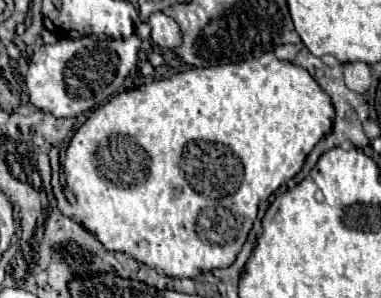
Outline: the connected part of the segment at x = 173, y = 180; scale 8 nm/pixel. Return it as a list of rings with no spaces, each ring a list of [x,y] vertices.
[[[273,52],[263,54],[261,58],[243,60],[237,64],[213,66],[213,68],[189,68],[165,80],[151,81],[138,87],[126,89],[125,92],[111,98],[107,104],[95,108],[87,122],[73,134],[67,150],[63,172],[67,180],[67,188],[75,194],[75,220],[83,224],[93,236],[107,248],[125,252],[133,260],[155,268],[157,272],[171,278],[197,278],[205,270],[227,268],[235,262],[241,246],[247,240],[251,230],[251,222],[257,218],[259,202],[267,200],[281,184],[291,180],[303,166],[307,154],[313,146],[331,130],[333,126],[333,104],[331,98],[319,88],[319,84],[311,78],[303,68],[279,60]]]

